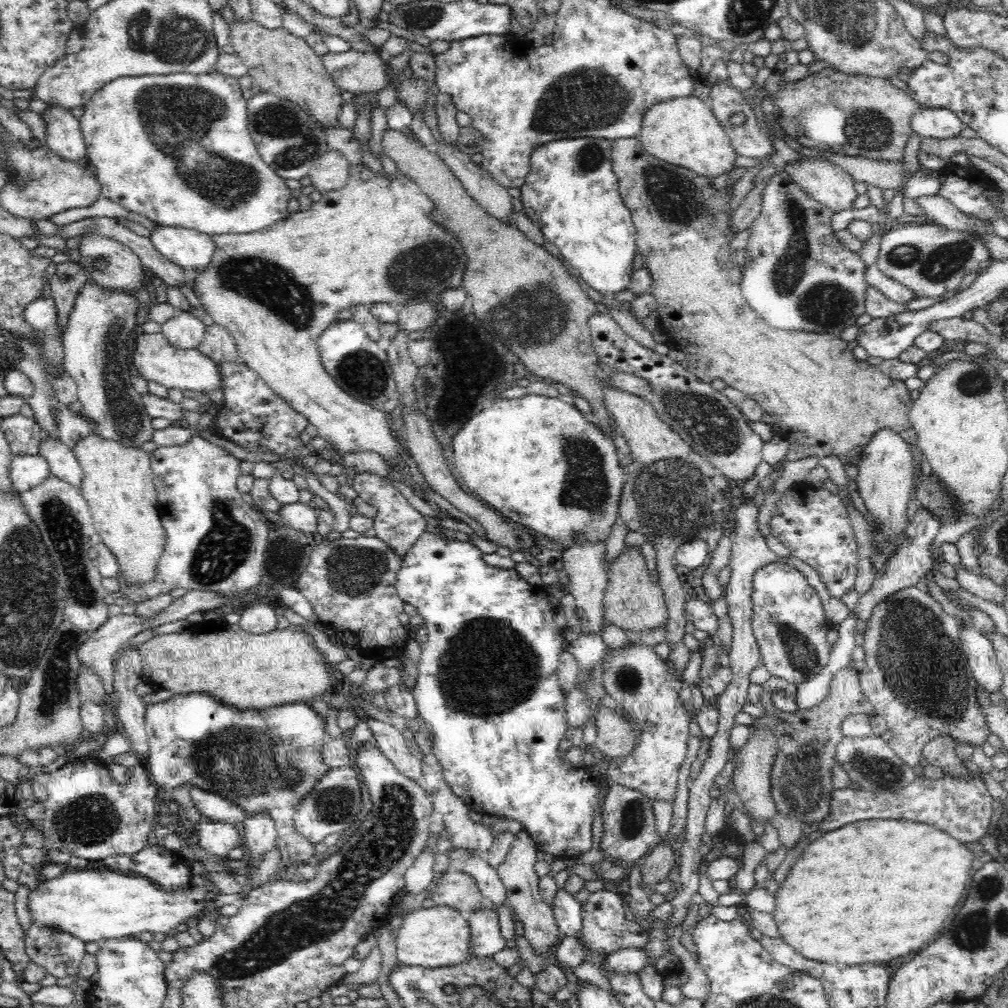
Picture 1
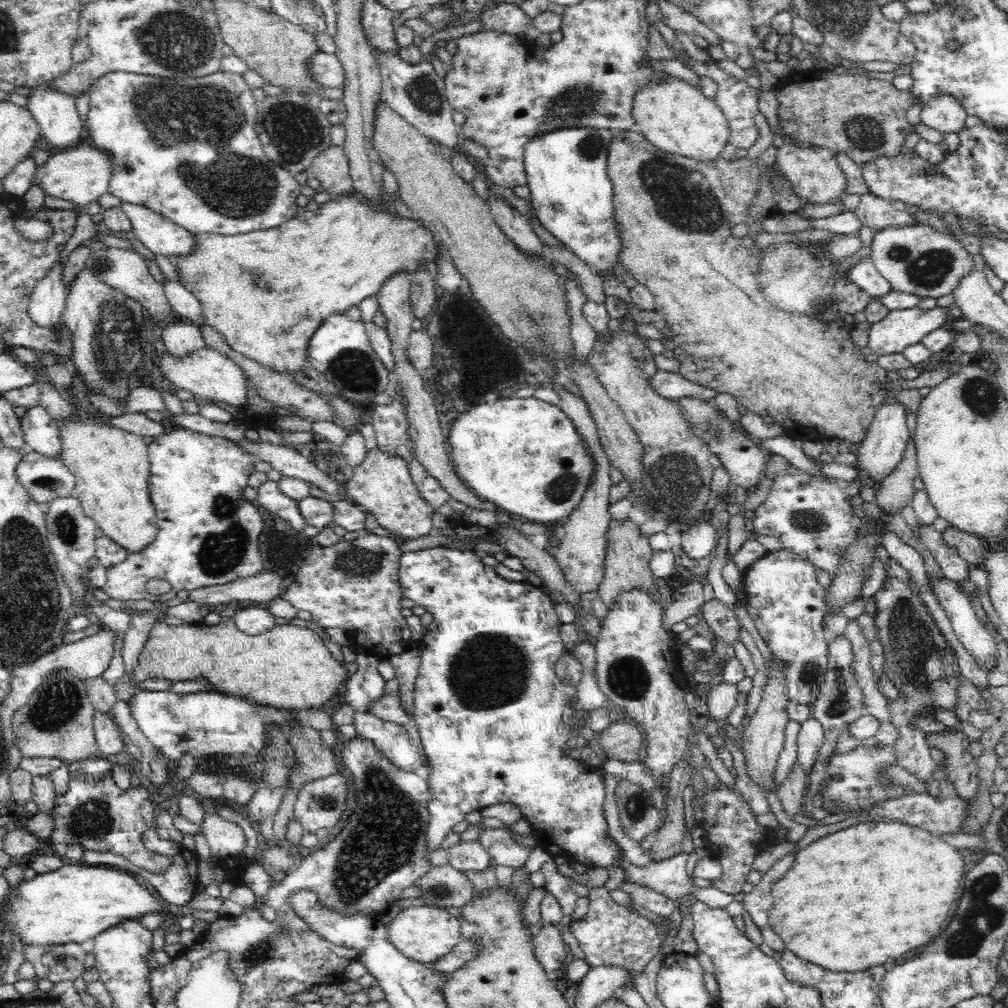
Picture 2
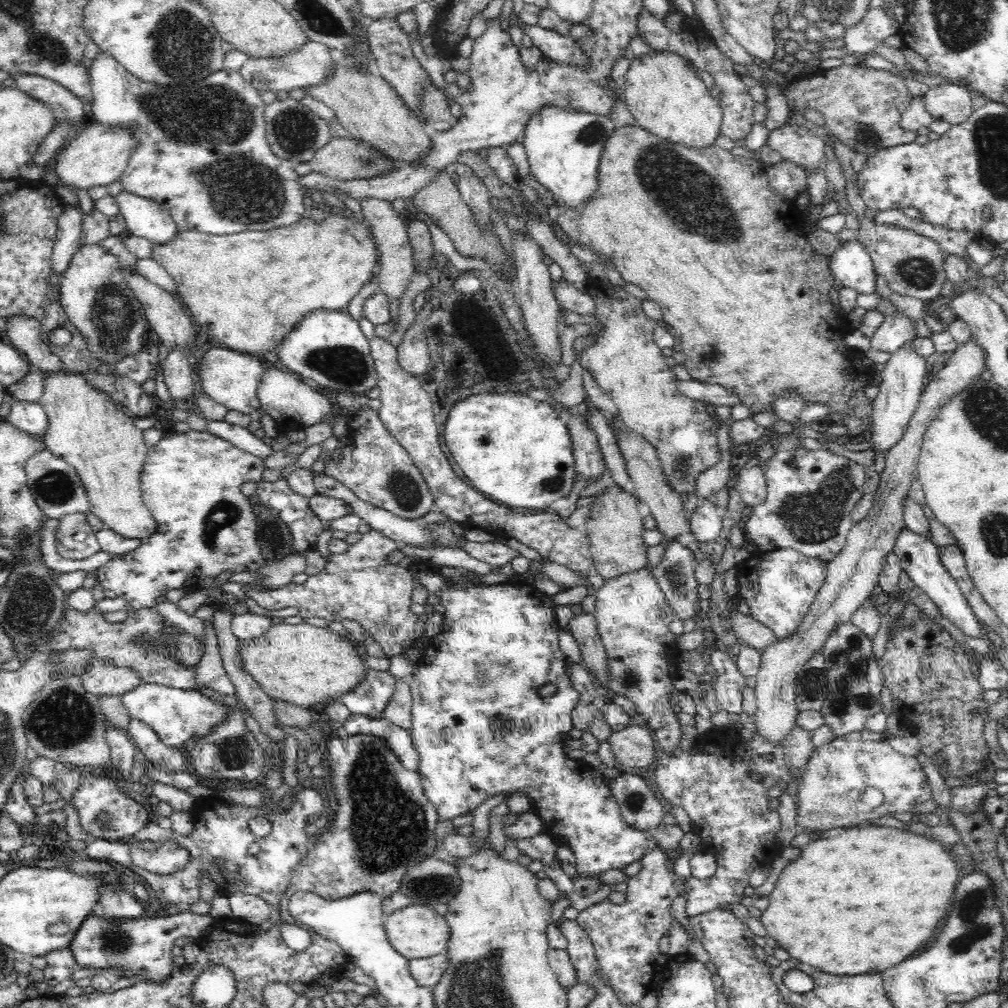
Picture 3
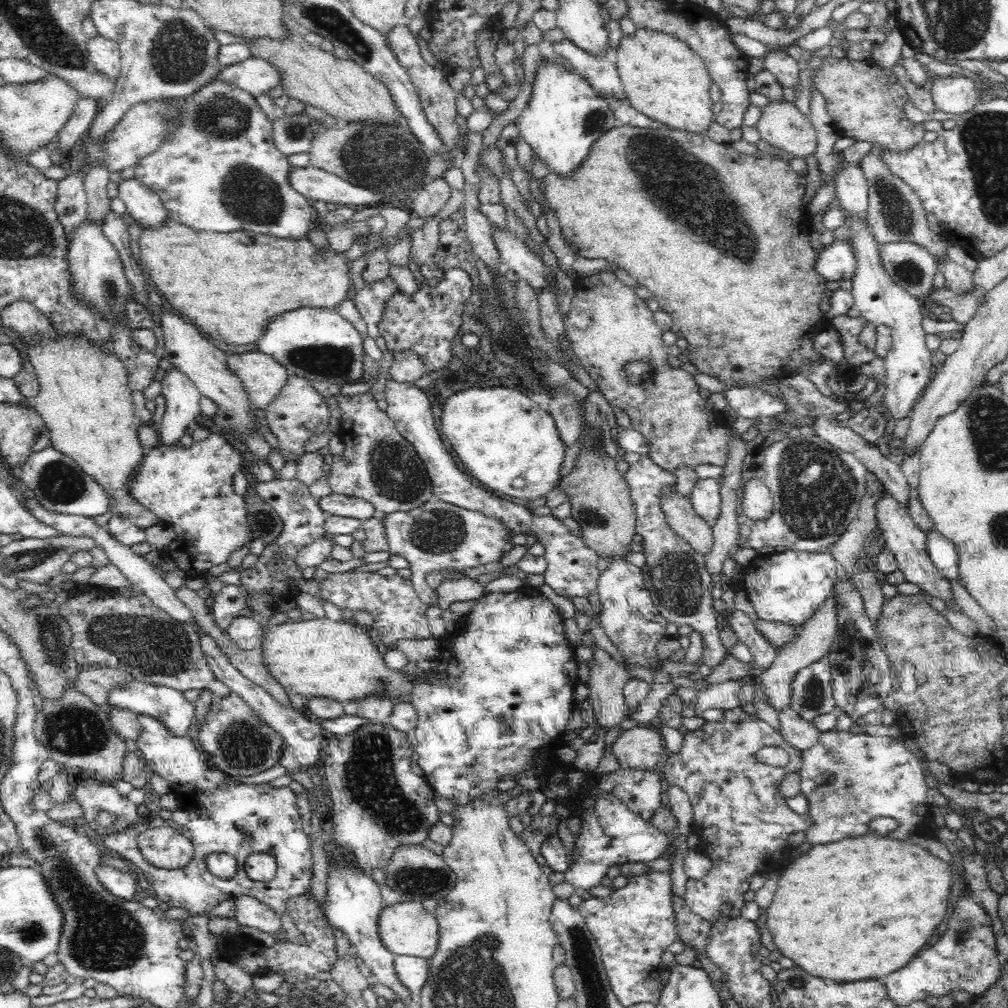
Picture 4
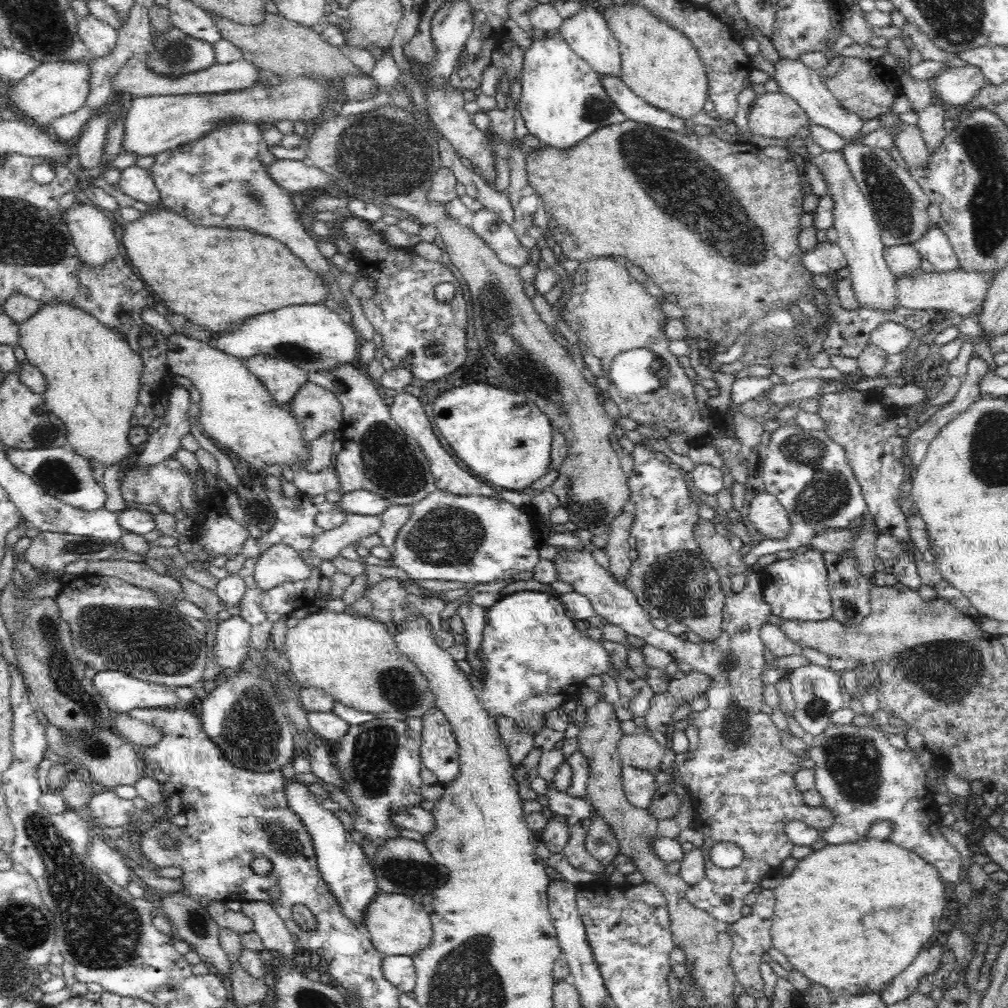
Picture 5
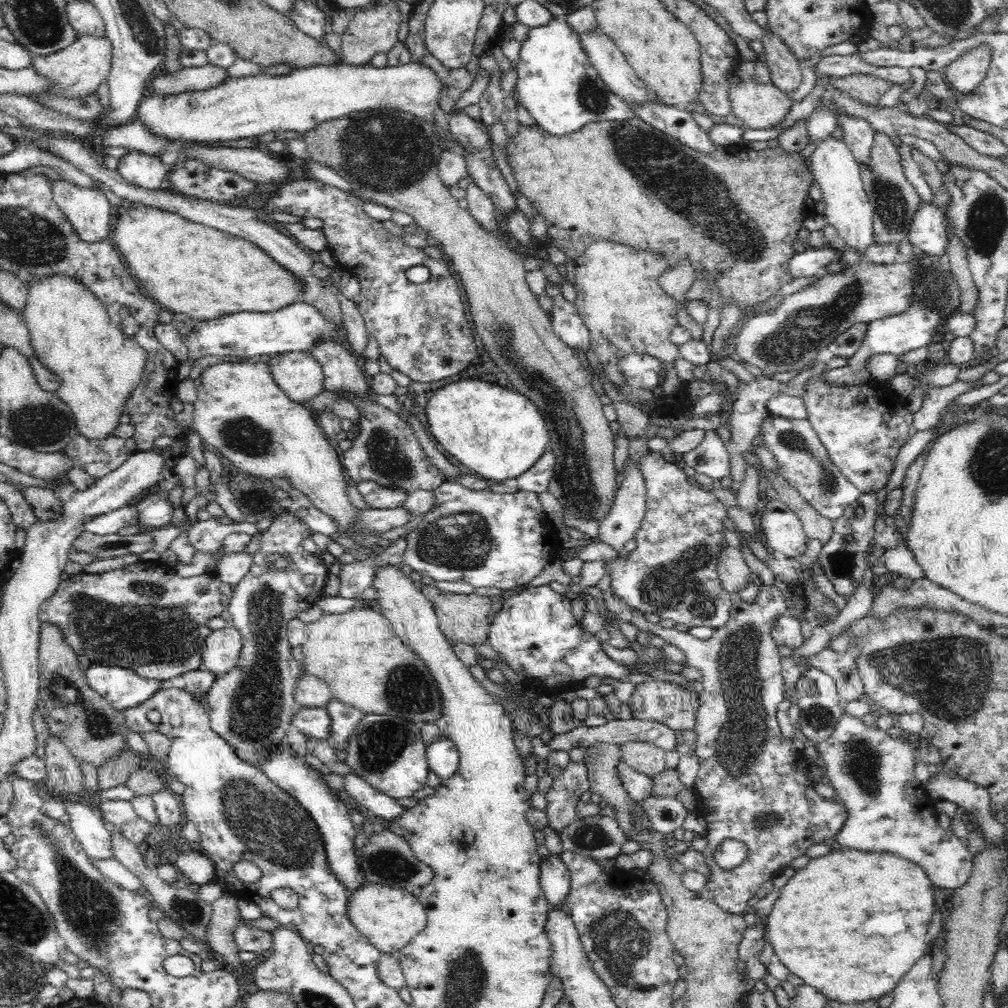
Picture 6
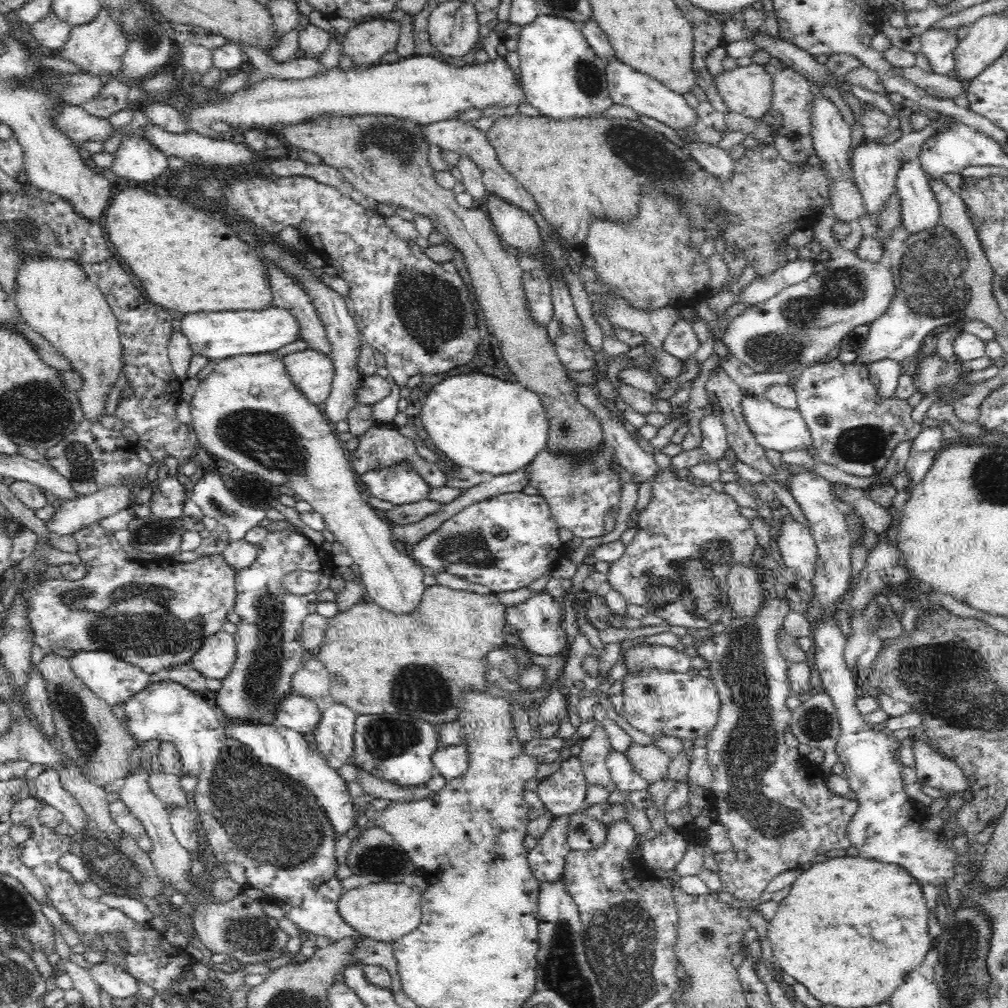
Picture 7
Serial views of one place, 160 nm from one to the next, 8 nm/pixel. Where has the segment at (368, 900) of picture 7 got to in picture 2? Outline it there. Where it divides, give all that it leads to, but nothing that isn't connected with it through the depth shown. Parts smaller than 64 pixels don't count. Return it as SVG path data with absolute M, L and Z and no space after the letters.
M425 905L411 907L401 910L390 922L387 937L406 958L430 965L448 954L462 940L461 924L446 909Z

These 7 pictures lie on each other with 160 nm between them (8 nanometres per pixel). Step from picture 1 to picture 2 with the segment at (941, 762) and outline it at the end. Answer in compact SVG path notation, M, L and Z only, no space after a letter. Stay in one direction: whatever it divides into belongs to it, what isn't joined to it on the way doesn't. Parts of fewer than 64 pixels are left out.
M949 727L946 732L926 733L928 746L944 751L947 758L947 778L962 798L972 798L979 785L976 759L970 753L973 740L962 729Z

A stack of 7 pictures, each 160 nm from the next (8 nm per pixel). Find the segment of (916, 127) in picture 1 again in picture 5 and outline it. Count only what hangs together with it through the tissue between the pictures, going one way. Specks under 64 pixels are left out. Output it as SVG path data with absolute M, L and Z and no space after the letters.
M974 65L943 68L932 78L935 99L951 108L971 102L978 90L984 87L984 73Z

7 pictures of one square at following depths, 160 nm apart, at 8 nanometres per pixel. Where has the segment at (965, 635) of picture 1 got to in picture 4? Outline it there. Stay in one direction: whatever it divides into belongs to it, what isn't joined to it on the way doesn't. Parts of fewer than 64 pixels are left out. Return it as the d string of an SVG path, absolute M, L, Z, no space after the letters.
M888 491L884 492L883 498L876 502L875 519L877 528L885 540L886 548L894 554L897 568L903 572L906 581L917 584L924 593L948 601L953 598L954 593L950 583L943 574L940 574L929 557L926 533L904 509Z

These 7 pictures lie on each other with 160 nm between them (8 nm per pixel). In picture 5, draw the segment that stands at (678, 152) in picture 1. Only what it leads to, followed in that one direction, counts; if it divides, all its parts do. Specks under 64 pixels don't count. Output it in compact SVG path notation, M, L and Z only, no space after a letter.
M614 3L612 8L601 8L601 14L618 39L622 57L620 77L634 94L648 104L687 121L703 111L709 98L709 80L690 38L638 4L620 6Z

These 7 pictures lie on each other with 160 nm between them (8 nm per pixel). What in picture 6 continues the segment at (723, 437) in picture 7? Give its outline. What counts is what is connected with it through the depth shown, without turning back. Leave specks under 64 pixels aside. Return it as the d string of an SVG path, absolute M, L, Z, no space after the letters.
M706 430L704 440L678 460L694 468L695 473L702 473L715 481L730 475L729 458L726 443L722 442L716 430Z

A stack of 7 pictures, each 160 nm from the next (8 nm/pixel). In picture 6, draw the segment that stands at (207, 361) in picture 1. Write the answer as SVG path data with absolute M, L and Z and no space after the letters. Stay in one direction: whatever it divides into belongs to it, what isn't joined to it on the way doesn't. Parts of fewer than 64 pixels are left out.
M289 352L268 361L277 386L293 402L306 404L324 389L325 375L316 358L305 352Z

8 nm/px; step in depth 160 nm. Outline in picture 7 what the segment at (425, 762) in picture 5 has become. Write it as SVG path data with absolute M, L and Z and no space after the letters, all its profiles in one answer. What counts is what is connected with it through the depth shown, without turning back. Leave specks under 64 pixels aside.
M465 744L439 746L432 754L436 773L444 775L447 780L461 776L470 766L470 757Z

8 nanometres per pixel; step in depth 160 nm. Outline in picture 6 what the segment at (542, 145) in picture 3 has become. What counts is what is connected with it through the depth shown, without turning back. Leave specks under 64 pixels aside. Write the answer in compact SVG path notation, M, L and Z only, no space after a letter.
M554 17L546 26L530 29L519 52L515 94L540 129L556 136L577 131L589 122L625 121L637 117L627 102L607 88L590 64L578 34L562 17Z

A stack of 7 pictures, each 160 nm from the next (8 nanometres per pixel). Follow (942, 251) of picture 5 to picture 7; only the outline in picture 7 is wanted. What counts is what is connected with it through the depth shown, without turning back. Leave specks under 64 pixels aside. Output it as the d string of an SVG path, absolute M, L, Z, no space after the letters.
M917 159L902 163L895 190L900 201L901 222L910 234L933 229L941 220L939 202Z

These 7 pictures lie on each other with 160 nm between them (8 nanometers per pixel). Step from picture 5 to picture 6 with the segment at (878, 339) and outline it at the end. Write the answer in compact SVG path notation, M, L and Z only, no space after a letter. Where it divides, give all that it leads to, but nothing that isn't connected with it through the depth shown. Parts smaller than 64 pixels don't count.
M915 251L915 259L912 264L919 266L923 270L919 274L919 281L914 289L913 301L907 309L900 314L890 315L867 323L867 331L862 346L856 351L852 358L848 359L848 364L844 368L834 368L834 370L824 370L820 375L825 382L831 386L842 388L852 388L852 386L866 385L871 383L871 375L868 371L868 360L878 354L894 354L896 357L906 352L914 351L928 345L933 332L941 329L943 324L961 305L961 290L957 279L951 272L946 258L934 257L928 253Z

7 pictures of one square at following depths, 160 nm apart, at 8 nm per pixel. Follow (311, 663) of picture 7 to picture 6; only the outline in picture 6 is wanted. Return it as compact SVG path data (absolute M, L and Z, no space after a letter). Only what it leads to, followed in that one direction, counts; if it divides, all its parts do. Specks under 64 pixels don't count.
M304 672L295 685L295 700L303 707L325 707L333 699L328 683L310 673Z

